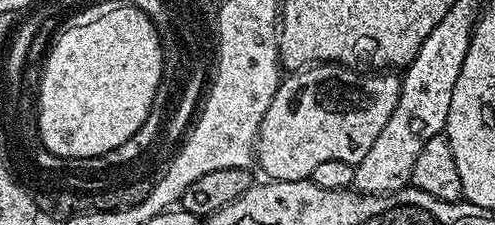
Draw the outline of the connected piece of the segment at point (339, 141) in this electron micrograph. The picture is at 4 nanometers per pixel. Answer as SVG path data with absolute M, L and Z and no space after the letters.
M318 63L302 70L286 74L277 86L267 113L259 125L255 163L266 180L303 181L312 179L315 168L327 161L347 161L356 164L370 151L375 137L387 125L395 105L399 105L401 75L397 73L362 73L351 67L342 67L339 63Z

